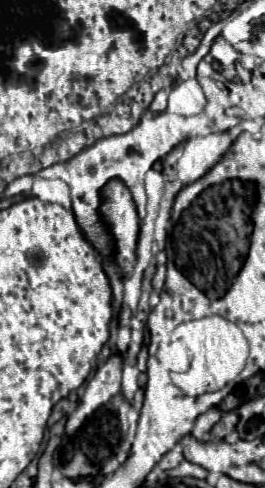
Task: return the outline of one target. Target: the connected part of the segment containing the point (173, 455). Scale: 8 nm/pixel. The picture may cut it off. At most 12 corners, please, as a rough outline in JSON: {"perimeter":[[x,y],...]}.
{"perimeter":[[177,444],[161,458],[163,470],[175,468],[183,460],[183,444]]}

